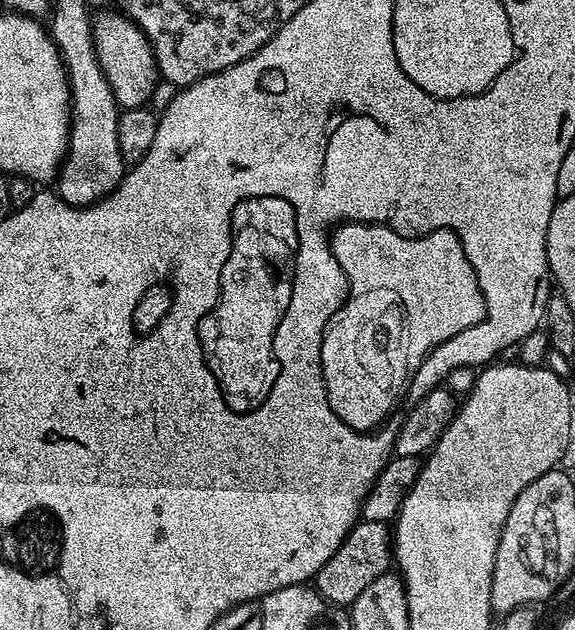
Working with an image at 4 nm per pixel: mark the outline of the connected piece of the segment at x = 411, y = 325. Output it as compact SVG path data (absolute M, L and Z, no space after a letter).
M342 222L332 229L329 249L349 279L349 297L327 322L321 347L321 369L331 410L356 432L371 432L390 419L401 395L409 392L415 370L435 346L463 334L485 319L485 299L479 278L463 250L461 240L449 228L426 236L401 236L385 224Z

